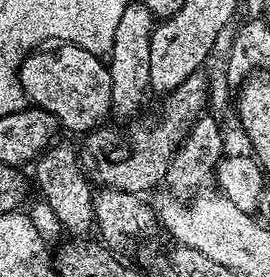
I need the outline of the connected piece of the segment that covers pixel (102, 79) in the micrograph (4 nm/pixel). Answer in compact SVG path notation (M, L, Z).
M73 43L33 50L32 54L27 55L20 63L20 84L25 100L31 106L40 107L53 114L65 132L94 131L107 120L104 118L109 118L112 109L107 62L101 56Z

